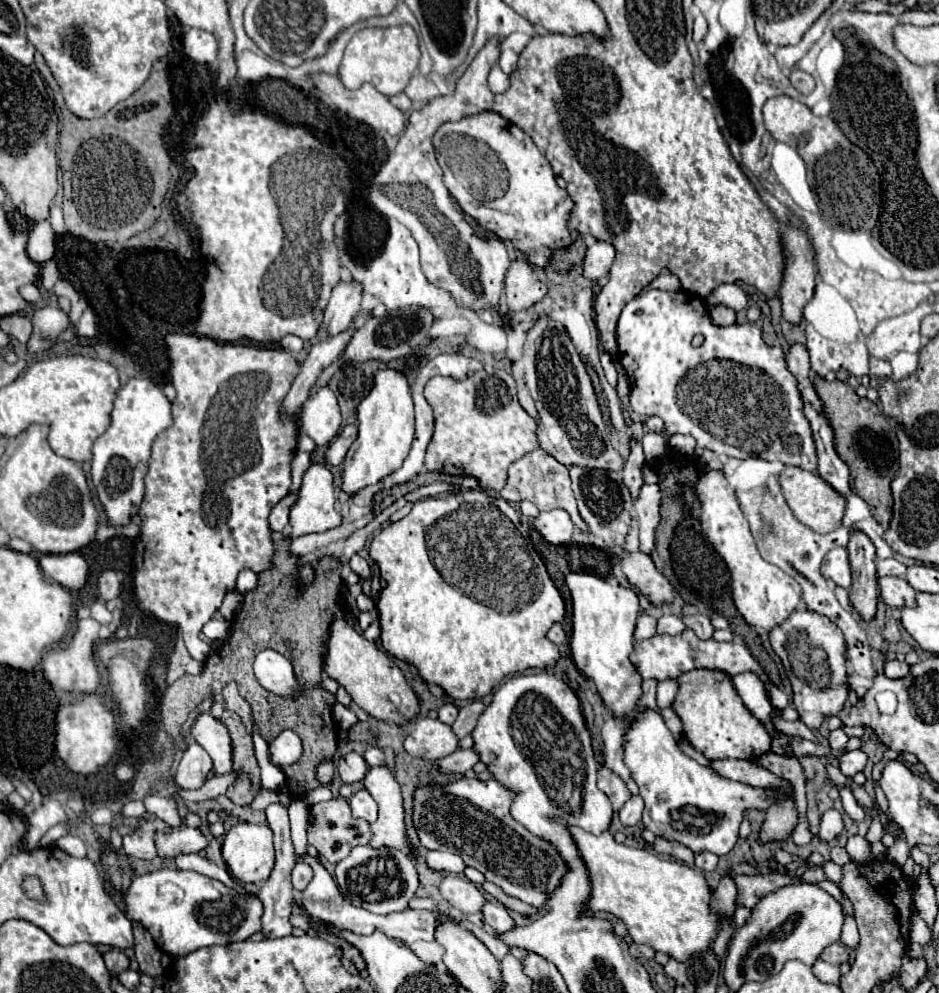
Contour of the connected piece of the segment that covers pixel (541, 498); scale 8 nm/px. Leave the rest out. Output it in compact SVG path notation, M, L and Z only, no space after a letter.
M535 448L533 452L525 454L521 460L513 462L513 466L509 468L509 480L505 484L505 488L499 492L501 498L505 498L507 502L523 502L523 500L529 500L533 502L539 510L555 510L555 508L561 508L561 510L567 510L573 524L583 532L583 534L589 534L589 528L587 524L583 522L583 518L579 516L579 510L577 510L577 502L573 498L573 492L571 492L571 480L569 480L569 470L559 464L553 456L549 456L545 450L541 448Z

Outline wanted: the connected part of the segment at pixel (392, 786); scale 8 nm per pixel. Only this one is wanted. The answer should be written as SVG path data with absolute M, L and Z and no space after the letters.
M389 764L369 768L365 776L365 790L373 796L379 806L379 818L371 824L373 848L405 848L405 822L403 822L403 800L401 790Z

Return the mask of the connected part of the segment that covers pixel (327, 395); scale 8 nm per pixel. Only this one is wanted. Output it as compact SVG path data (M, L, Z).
M323 386L301 406L297 426L321 448L327 446L341 428L341 412L331 388Z

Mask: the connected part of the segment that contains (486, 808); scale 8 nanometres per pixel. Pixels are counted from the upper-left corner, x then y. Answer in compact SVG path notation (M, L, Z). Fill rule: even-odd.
M463 776L447 786L417 786L413 792L413 826L423 850L447 848L505 894L541 910L569 868L551 842L537 838L513 820L509 812L513 798L515 792L493 778L481 782Z

